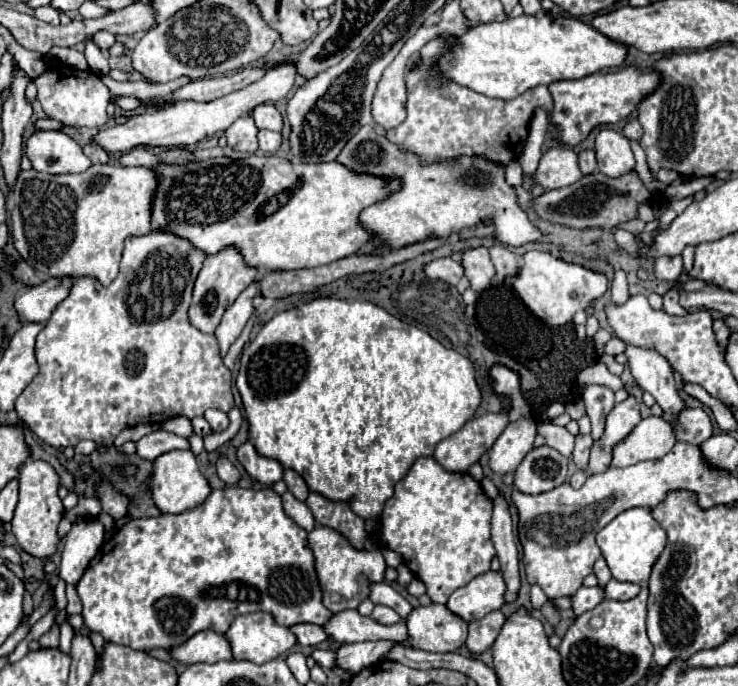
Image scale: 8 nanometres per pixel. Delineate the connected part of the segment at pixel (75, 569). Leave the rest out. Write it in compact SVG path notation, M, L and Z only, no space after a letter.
M87 519L83 523L75 523L67 533L67 541L63 547L63 559L59 575L67 584L76 585L85 573L89 561L95 557L103 543L105 531L99 519Z

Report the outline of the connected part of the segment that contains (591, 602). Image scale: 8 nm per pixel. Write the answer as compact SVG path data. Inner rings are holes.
M581 587L577 593L571 595L571 609L579 617L585 611L591 611L595 605L603 601L603 589L601 587Z

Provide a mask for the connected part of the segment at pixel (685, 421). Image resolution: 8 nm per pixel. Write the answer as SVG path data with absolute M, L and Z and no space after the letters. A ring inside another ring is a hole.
M685 409L679 415L679 423L673 425L677 439L691 445L701 445L713 435L713 425L709 415L703 409Z

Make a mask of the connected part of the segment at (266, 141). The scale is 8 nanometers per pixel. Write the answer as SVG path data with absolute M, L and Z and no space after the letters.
M259 131L259 149L263 153L275 153L281 147L281 133L273 131Z

